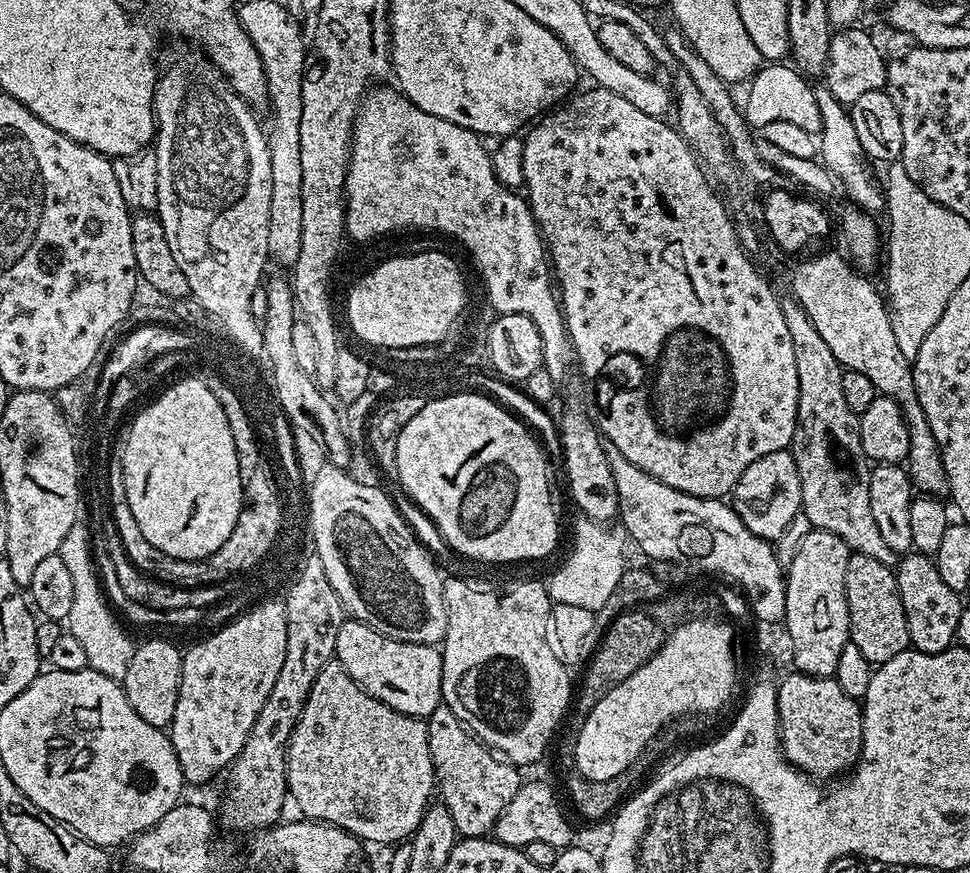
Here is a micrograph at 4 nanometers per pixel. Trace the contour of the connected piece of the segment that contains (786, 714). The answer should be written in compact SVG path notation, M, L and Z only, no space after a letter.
M795 670L789 672L784 681L776 684L780 751L796 771L820 782L831 781L847 773L859 757L864 725L861 701L842 694L842 686L838 686L834 678L808 676Z

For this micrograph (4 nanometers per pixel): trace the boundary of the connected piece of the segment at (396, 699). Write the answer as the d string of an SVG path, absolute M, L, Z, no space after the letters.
M345 619L338 630L335 659L348 671L350 678L386 706L407 716L426 718L441 707L442 652L434 644L402 642L383 636L361 620Z

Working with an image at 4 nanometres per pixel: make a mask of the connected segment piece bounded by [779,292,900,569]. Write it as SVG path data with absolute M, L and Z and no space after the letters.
M786 292L779 297L786 330L794 347L794 364L799 380L798 414L790 451L802 486L801 511L813 529L832 533L845 542L849 551L866 554L893 569L899 564L900 556L883 541L874 523L868 490L870 468L861 450L859 415L849 409L843 397L844 370L795 295Z

